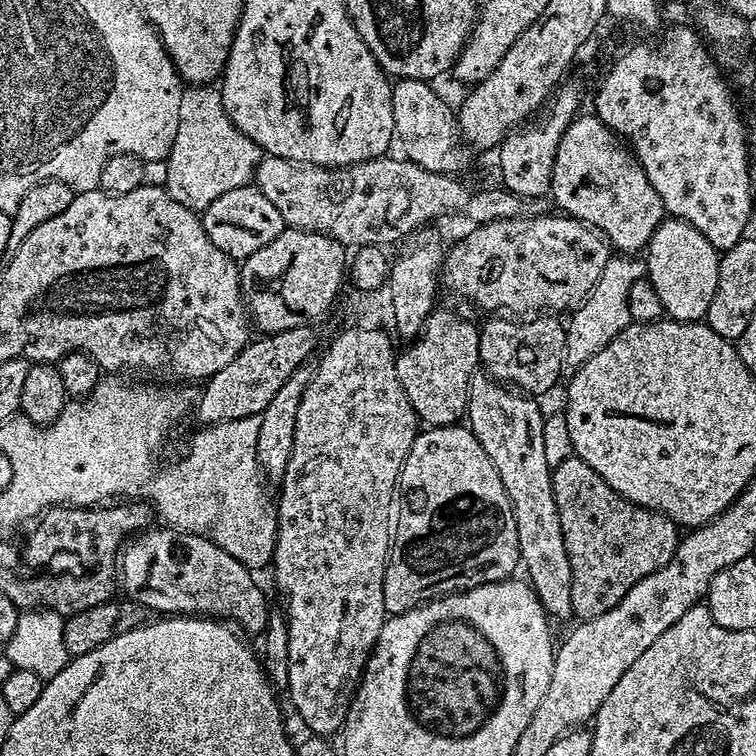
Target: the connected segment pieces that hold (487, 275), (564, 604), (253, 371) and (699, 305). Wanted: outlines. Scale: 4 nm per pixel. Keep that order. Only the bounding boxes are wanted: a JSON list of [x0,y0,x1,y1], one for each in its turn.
[[442,214,610,314],[467,374,573,620],[194,324,316,426],[646,218,719,323]]

